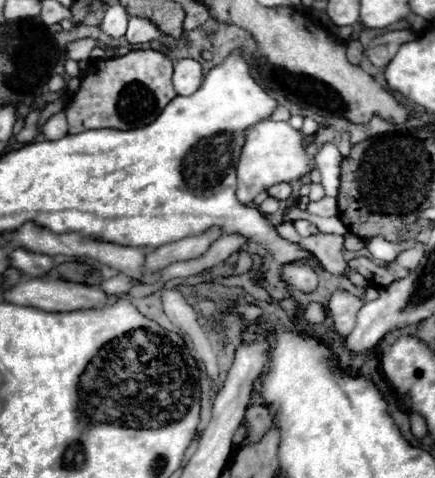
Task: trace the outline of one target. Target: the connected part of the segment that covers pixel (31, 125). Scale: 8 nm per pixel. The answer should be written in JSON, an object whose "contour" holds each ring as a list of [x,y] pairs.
{"contour":[[[35,108],[35,110],[29,112],[23,130],[17,134],[17,142],[29,144],[29,142],[35,140],[35,136],[37,136],[37,120],[39,120],[39,112],[41,112],[41,108]]]}

